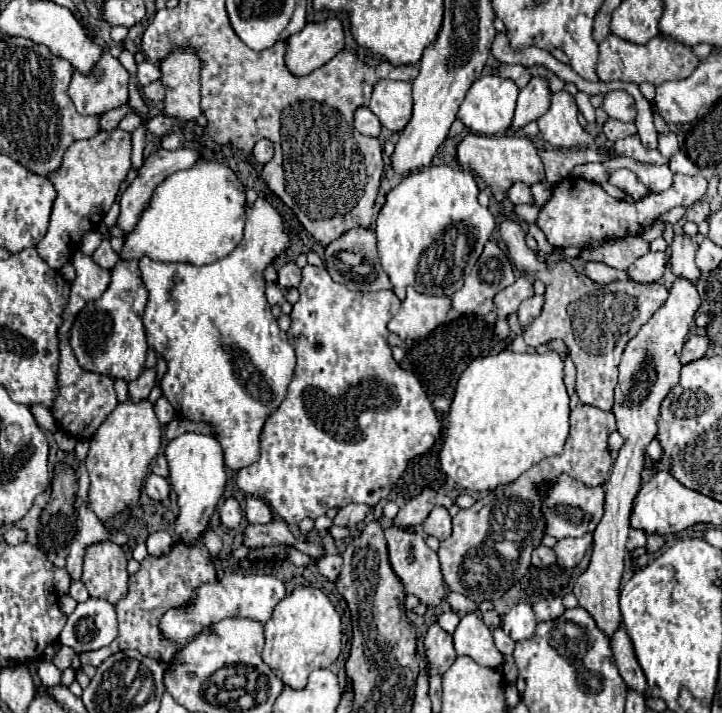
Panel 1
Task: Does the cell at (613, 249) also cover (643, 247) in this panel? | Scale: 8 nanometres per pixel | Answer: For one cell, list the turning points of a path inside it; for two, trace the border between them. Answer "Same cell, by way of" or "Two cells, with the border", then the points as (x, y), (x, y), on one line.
Same cell, by way of (628, 246)

